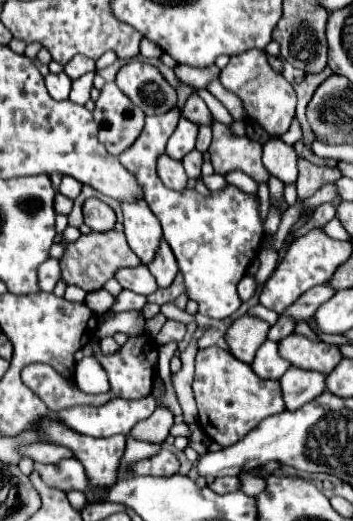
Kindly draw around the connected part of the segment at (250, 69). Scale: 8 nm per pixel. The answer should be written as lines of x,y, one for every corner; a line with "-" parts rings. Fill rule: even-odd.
250,49
240,55
234,55
230,63
222,69
220,83
242,99
248,117
260,123
272,137
280,137
290,129
296,109
296,93
292,85
282,77
282,73
276,73
268,65
266,53
262,49

